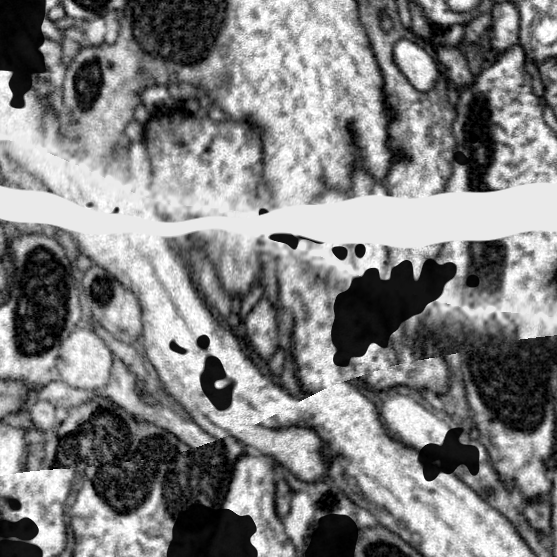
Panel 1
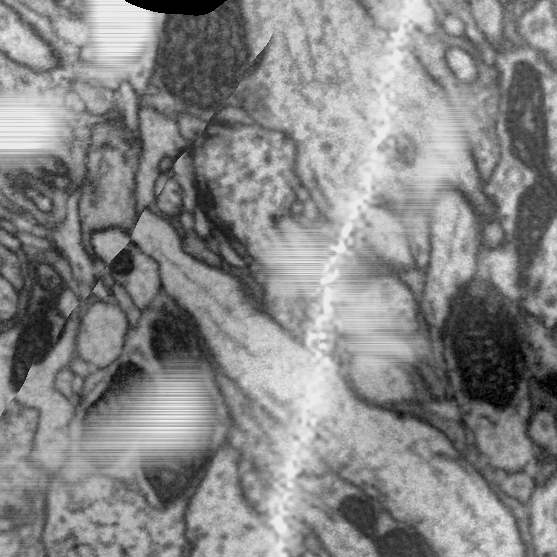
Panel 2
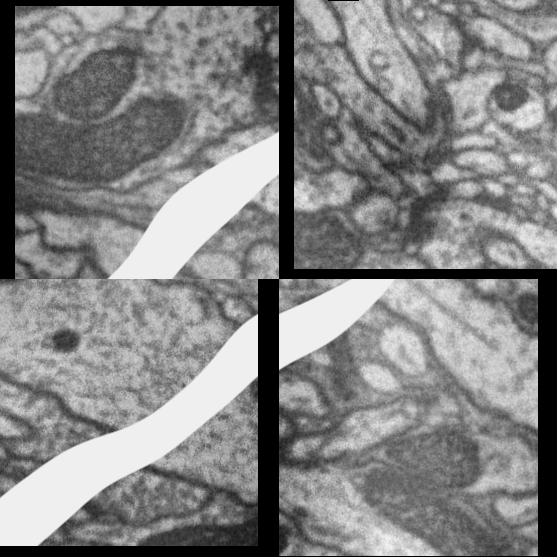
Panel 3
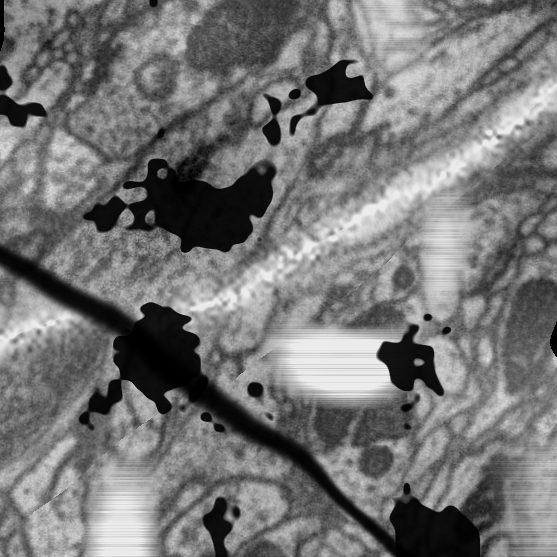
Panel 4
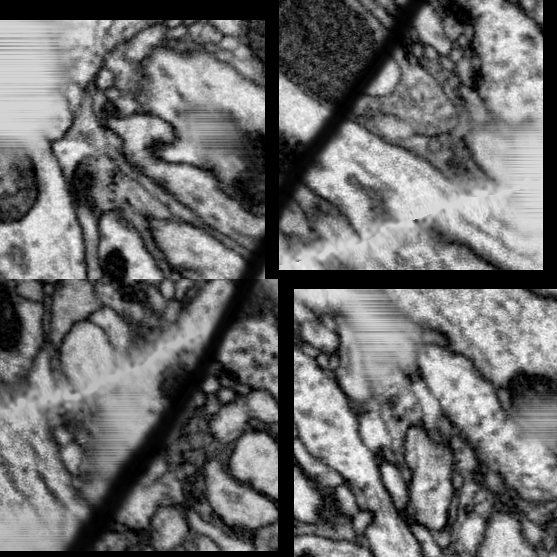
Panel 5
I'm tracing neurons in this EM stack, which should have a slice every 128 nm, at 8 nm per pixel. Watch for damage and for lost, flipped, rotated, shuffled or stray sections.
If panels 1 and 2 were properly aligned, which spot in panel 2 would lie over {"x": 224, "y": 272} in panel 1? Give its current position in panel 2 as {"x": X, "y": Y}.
{"x": 244, "y": 241}

